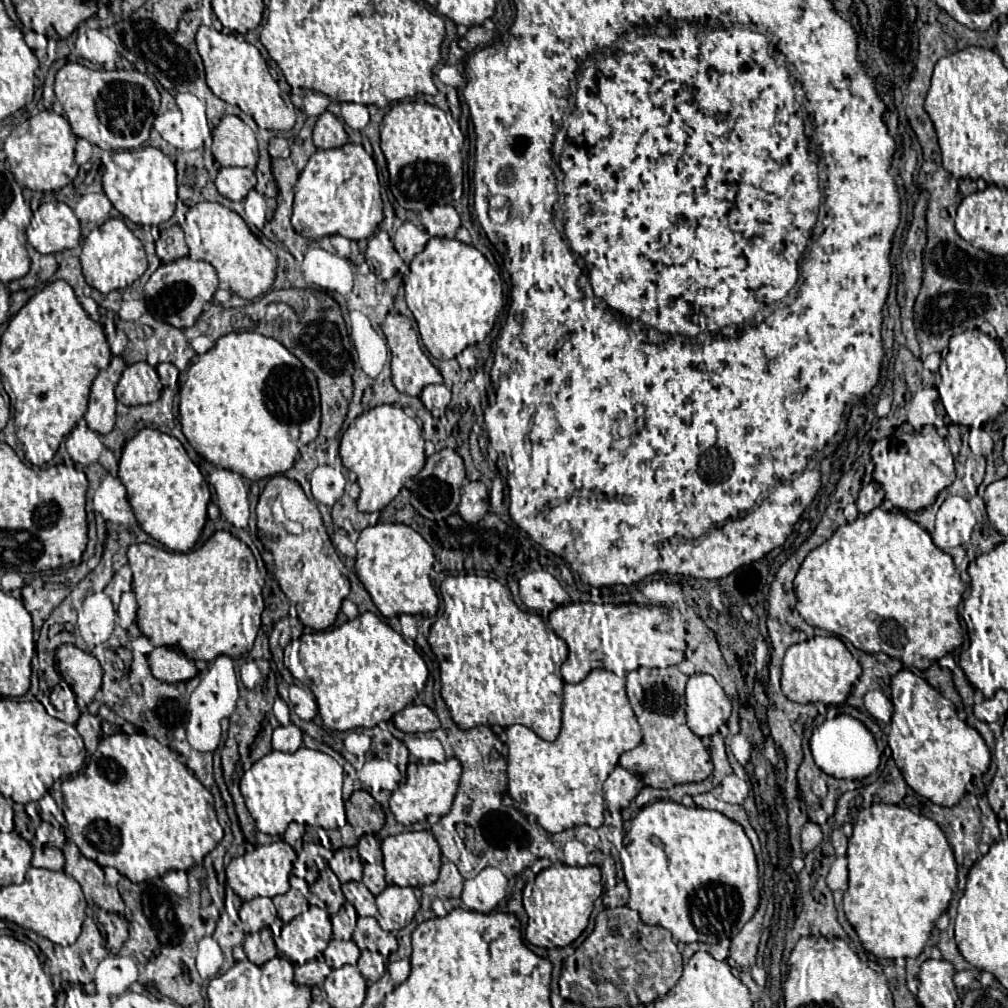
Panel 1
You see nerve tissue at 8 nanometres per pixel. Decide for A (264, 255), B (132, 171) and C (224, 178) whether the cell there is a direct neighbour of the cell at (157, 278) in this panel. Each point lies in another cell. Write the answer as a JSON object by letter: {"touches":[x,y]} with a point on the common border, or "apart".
{"A":{"touches":[207,263]},"B":"apart","C":"apart"}

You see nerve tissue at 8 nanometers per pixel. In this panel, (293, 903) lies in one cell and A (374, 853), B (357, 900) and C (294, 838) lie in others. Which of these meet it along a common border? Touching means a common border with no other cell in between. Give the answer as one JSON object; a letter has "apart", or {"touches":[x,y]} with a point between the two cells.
{"A":"apart","B":"apart","C":"apart"}

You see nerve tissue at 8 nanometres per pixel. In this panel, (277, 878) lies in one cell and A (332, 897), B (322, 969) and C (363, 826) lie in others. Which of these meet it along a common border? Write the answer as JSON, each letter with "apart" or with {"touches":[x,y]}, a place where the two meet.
{"A":"apart","B":"apart","C":"apart"}

